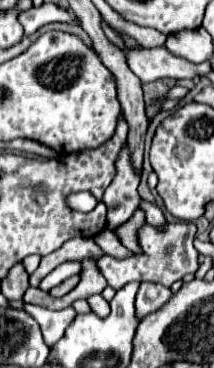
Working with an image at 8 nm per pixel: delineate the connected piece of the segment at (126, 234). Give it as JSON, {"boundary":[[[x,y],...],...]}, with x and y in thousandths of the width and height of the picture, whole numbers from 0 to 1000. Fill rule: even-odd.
{"boundary":[[[645,568],[589,606],[570,606],[561,617],[533,622],[533,633],[561,633],[561,660],[579,671],[598,671],[607,682],[636,682],[636,617],[654,617],[654,606],[673,606],[673,601],[682,601],[673,579]]]}

